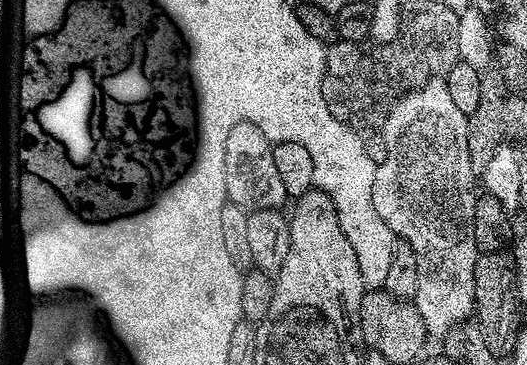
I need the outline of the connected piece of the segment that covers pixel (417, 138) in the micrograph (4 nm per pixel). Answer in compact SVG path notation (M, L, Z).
M434 77L419 87L408 90L403 94L403 103L399 103L399 111L395 111L391 118L391 123L387 123L387 167L382 167L379 171L378 180L373 181L373 209L389 225L389 229L402 242L408 243L417 257L417 293L413 296L415 308L421 313L425 321L425 329L428 336L445 337L449 329L453 329L458 323L464 322L474 312L475 294L473 293L473 269L475 261L480 256L480 251L475 247L475 238L473 237L473 209L477 198L477 170L470 163L468 138L466 136L468 116L457 109L456 104L446 88L446 81L443 77Z

